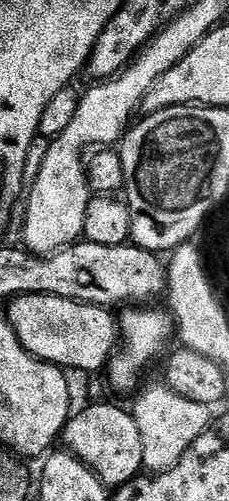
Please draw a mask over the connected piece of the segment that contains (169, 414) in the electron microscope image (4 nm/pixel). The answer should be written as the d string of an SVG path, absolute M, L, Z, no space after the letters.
M164 384L150 386L132 405L136 428L140 428L140 448L144 448L142 465L147 471L161 472L172 468L192 448L192 444L212 424L211 407L196 404L196 400L184 400L176 396Z

